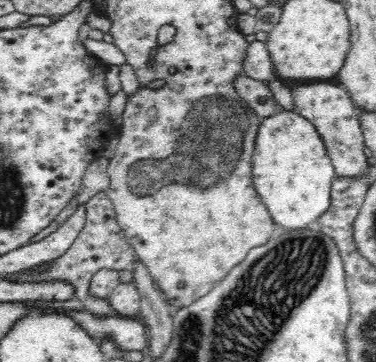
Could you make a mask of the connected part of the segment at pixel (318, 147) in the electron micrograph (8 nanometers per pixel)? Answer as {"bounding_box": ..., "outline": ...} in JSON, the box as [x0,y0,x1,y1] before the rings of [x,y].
{"bounding_box":[250,111,334,229],"outline":[[[281,111],[261,119],[250,177],[255,191],[266,206],[276,227],[306,229],[330,208],[334,167],[315,127],[295,111]]]}

